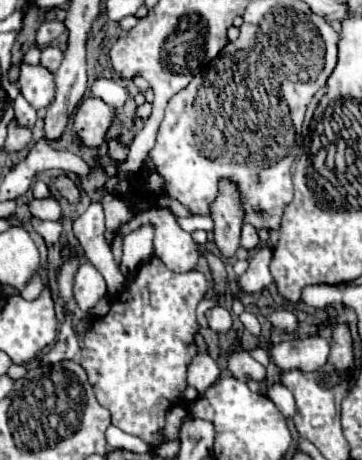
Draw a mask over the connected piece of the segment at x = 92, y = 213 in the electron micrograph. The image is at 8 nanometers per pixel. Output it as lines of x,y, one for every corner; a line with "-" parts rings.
90,203
90,209
74,221
74,237
82,245
88,261
102,273
110,297
118,297
126,287
126,277
114,261
110,245
104,241
104,211
100,203

